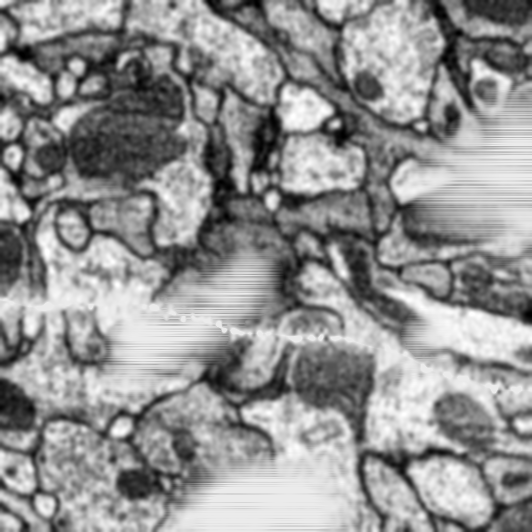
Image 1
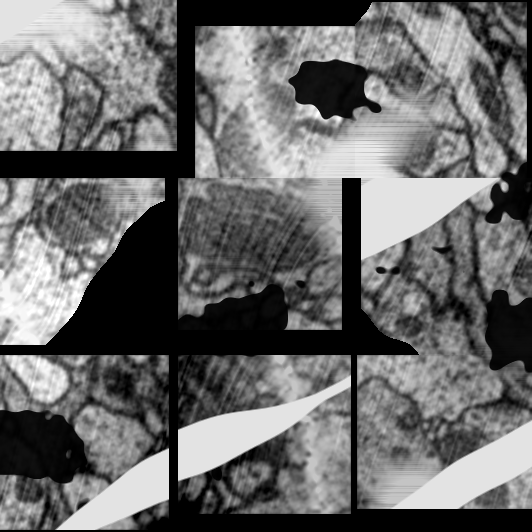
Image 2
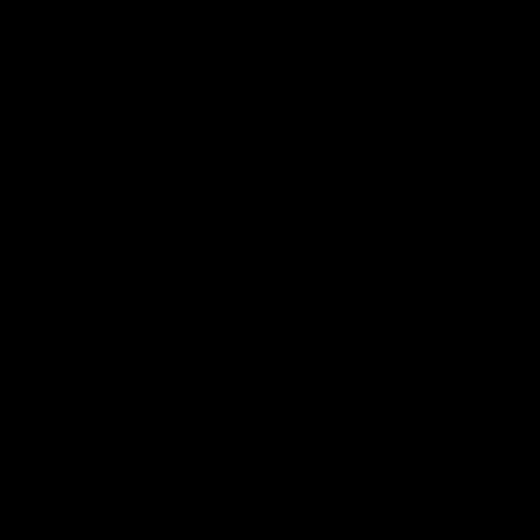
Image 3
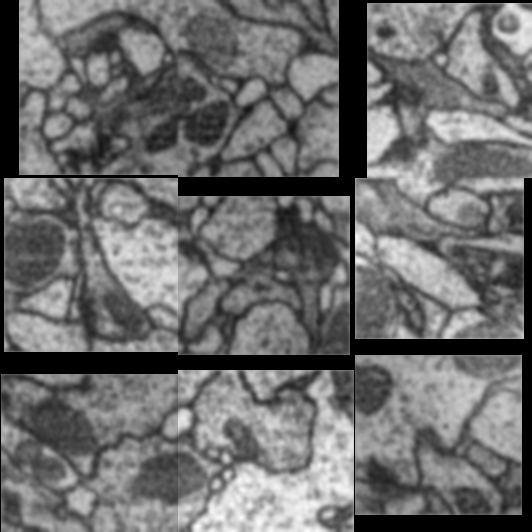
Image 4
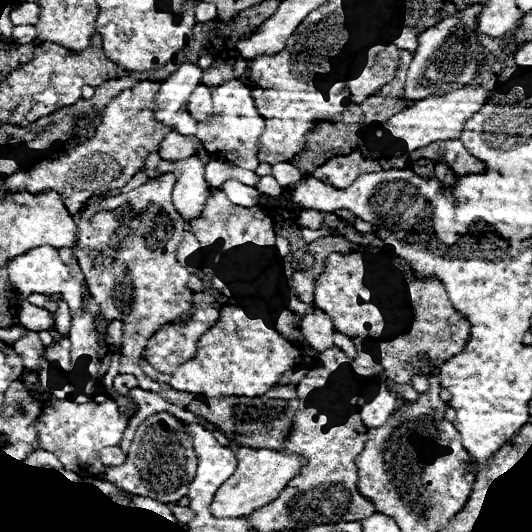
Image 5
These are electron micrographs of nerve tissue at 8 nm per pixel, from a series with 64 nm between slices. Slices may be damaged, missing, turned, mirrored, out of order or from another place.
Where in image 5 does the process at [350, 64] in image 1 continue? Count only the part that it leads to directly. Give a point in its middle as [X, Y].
[146, 7]

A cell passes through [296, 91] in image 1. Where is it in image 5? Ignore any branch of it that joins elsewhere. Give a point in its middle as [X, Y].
[174, 92]

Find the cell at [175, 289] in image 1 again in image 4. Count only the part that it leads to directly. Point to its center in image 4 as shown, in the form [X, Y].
[242, 296]

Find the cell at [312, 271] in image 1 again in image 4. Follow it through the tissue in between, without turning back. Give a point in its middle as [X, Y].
[423, 269]

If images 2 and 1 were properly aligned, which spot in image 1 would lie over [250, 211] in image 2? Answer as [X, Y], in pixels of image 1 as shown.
[145, 149]

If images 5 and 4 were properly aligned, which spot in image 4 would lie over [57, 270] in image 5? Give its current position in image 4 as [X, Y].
[148, 64]

